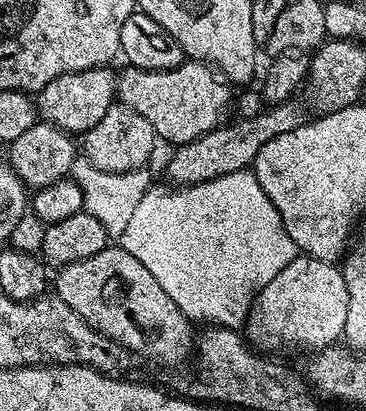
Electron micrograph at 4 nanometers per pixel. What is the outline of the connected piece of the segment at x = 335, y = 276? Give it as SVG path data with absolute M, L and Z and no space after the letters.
M300 254L278 276L261 286L246 319L246 338L257 351L276 352L283 346L315 352L335 346L344 337L350 292L346 292L344 271L335 262Z

